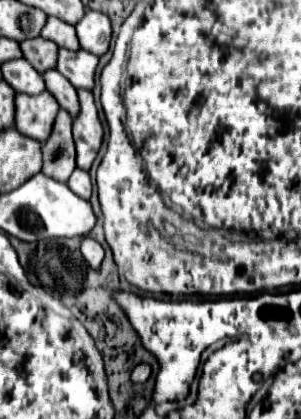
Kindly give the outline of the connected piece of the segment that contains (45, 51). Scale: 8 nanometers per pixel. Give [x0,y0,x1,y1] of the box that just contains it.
[20,36,56,72]

